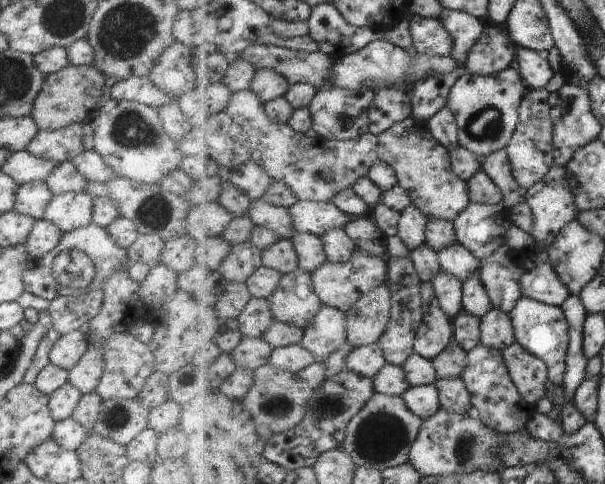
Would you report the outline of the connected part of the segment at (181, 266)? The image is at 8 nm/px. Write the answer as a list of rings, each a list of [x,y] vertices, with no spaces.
[[[188,234],[163,242],[162,261],[177,274],[188,271],[195,264],[196,242]]]

